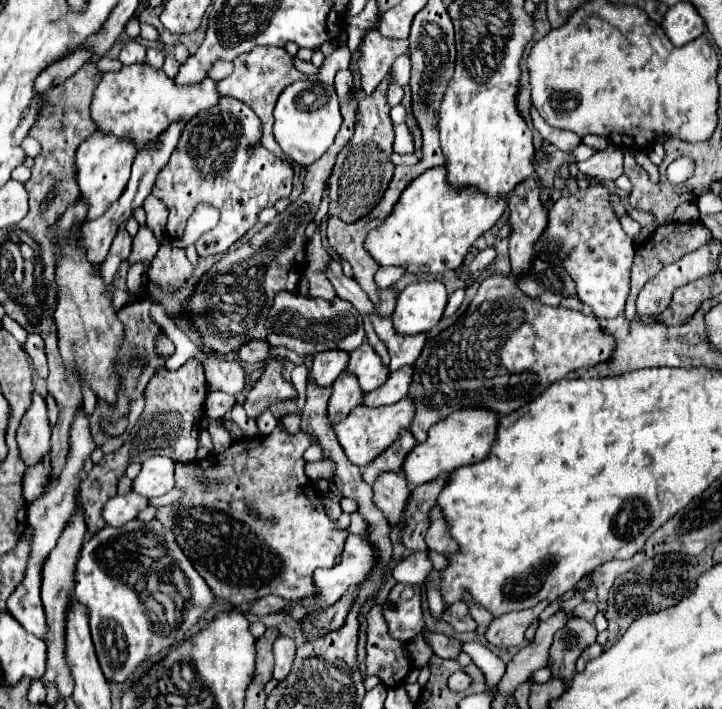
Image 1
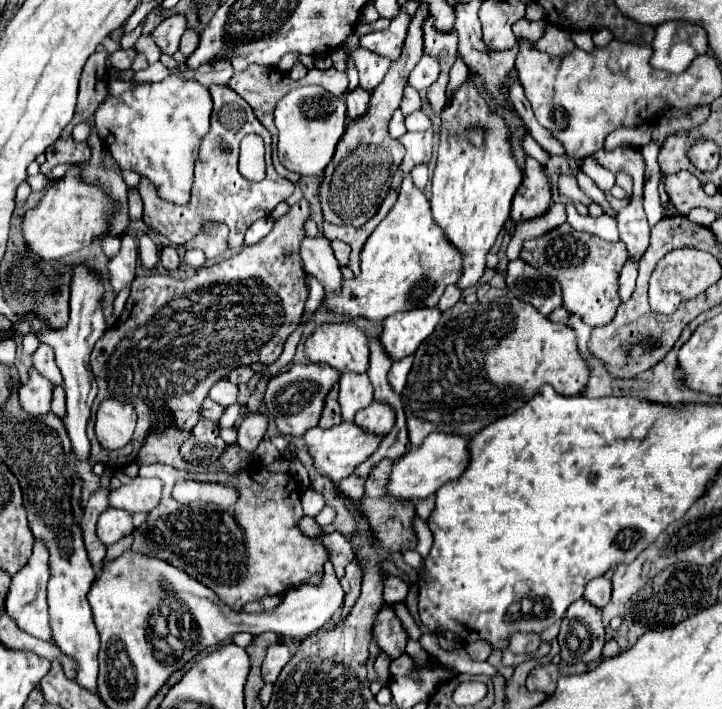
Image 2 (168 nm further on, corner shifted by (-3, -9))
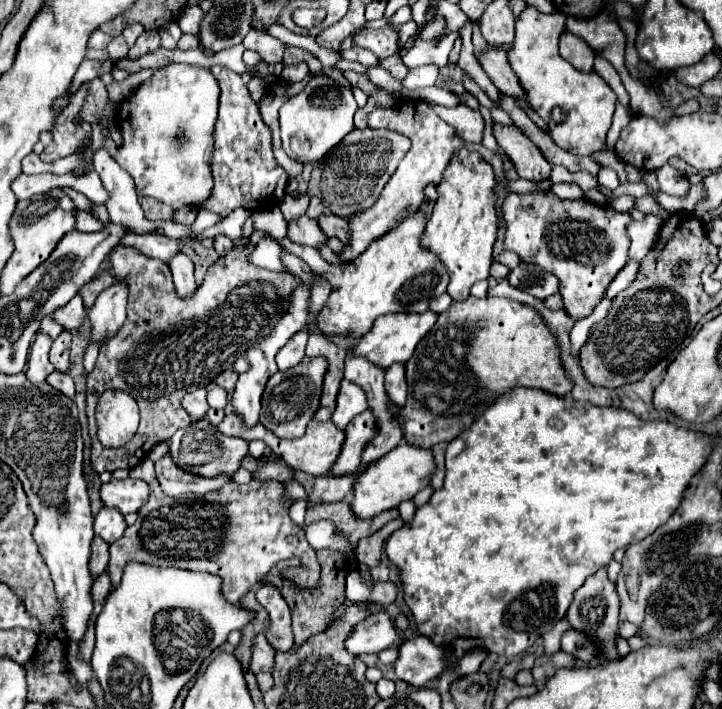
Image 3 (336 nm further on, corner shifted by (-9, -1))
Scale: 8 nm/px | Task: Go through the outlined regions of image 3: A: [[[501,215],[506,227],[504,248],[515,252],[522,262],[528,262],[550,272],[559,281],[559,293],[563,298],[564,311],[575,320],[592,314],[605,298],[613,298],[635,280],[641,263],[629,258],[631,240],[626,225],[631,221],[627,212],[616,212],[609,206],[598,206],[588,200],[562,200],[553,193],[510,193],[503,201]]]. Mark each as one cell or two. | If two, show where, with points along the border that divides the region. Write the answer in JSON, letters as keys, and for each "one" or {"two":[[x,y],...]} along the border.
{"A":{"two":[[629,258],[607,286],[605,296]]}}

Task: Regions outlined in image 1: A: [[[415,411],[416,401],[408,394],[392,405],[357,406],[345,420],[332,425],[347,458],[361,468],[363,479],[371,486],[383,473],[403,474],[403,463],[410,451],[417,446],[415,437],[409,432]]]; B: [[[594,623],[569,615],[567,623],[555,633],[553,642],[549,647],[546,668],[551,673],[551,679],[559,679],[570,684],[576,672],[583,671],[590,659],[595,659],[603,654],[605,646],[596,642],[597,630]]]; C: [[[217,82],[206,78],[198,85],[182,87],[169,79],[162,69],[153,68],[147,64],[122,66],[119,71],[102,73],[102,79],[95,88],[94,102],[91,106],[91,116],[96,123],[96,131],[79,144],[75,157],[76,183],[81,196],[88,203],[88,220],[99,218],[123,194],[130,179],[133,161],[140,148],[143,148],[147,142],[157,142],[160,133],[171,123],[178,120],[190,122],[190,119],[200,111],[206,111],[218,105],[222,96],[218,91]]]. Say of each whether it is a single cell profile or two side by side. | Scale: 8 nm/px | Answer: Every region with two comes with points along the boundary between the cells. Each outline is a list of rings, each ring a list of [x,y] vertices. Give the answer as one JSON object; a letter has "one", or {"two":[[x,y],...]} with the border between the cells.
{"A":{"two":[[408,430],[404,429],[396,441],[361,468]]},"B":{"two":[[596,642],[587,646],[580,653],[575,662],[576,671]]},"C":{"two":[[96,130],[109,132],[117,136],[128,136],[133,140],[138,149]]}}

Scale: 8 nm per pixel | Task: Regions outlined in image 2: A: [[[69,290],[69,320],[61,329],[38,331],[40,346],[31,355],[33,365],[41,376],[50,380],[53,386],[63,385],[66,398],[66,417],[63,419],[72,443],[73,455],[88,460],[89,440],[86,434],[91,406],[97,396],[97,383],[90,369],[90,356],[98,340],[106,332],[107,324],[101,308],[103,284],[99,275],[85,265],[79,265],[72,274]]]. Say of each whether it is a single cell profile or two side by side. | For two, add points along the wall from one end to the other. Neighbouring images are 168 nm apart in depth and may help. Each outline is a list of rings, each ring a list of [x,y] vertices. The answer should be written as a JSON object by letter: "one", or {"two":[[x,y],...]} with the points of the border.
{"A":{"two":[[41,343],[47,343],[53,350],[63,384]]}}

